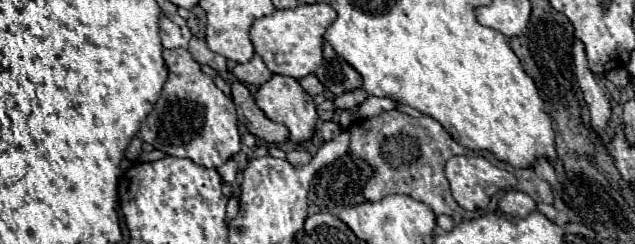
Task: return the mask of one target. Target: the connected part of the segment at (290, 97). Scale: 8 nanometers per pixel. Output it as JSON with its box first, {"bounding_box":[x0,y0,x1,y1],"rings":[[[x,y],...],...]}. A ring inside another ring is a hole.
{"bounding_box":[256,75,318,145],"rings":[[[272,75],[272,79],[268,83],[258,87],[256,103],[270,121],[276,121],[276,123],[284,125],[290,131],[290,139],[296,141],[298,145],[304,145],[306,141],[312,139],[314,127],[318,123],[316,105],[312,101],[312,97],[308,93],[304,93],[304,89],[300,87],[300,83],[296,79],[284,77],[284,75]]]}

